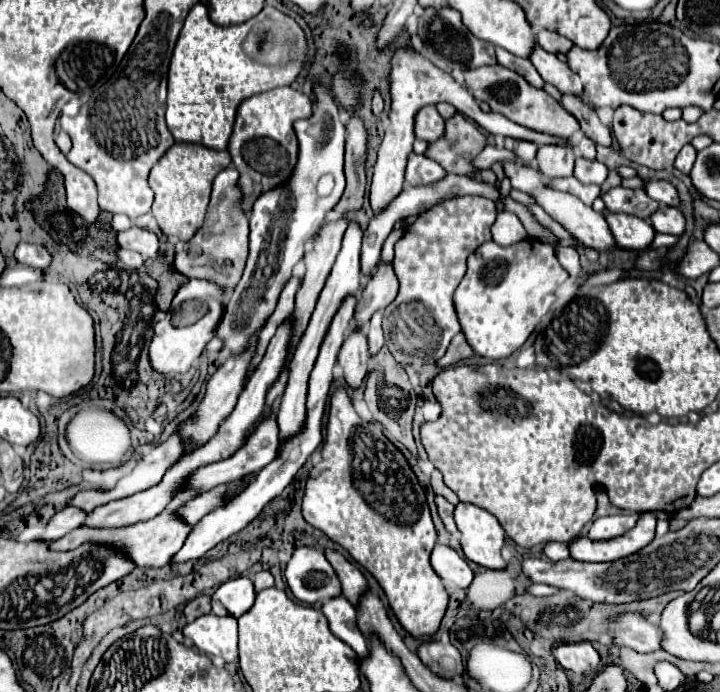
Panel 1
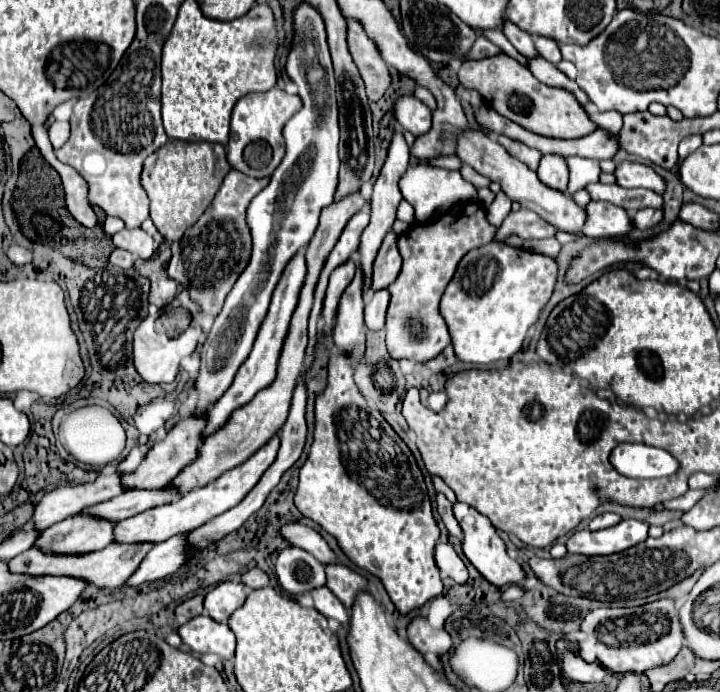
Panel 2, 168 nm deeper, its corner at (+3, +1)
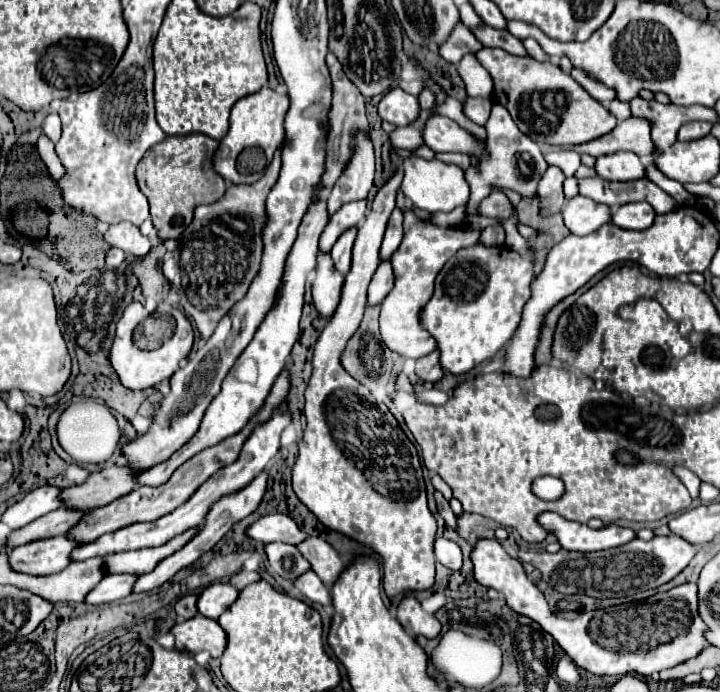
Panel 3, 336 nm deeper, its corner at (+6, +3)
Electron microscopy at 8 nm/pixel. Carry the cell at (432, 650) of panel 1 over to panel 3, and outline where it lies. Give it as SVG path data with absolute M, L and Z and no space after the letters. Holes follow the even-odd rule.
M405 596L397 606L397 620L401 626L411 628L413 634L423 634L425 638L435 638L441 632L441 624L435 616L427 614L413 596Z

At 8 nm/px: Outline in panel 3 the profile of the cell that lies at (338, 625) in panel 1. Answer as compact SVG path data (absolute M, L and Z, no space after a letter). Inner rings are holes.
M307 570L305 574L301 574L301 578L295 580L295 586L311 600L311 602L319 602L319 604L329 604L331 596L329 596L329 588L319 580L319 576L313 570Z

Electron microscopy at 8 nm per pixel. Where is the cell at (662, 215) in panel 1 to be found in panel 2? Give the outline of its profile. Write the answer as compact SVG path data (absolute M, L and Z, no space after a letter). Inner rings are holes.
M644 208L644 210L638 210L636 216L632 218L632 224L638 228L638 230L648 230L648 228L654 228L656 224L660 224L664 218L664 212L662 210L654 210L654 208Z

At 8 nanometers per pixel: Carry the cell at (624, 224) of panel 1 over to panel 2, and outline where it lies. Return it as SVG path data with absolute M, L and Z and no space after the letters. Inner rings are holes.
M590 202L586 206L588 218L582 234L588 238L618 238L632 232L632 218L620 206L608 202Z

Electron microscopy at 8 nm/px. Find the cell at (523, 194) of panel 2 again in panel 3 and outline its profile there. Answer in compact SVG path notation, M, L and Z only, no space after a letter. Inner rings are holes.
M433 114L427 118L423 128L423 140L433 152L461 152L467 156L481 156L485 152L485 144L477 142L469 132L465 132L457 122Z

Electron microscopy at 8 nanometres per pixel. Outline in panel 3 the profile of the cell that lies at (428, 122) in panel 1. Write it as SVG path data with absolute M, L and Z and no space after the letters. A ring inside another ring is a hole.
M401 88L389 90L379 102L379 116L395 126L407 126L419 116L419 100Z

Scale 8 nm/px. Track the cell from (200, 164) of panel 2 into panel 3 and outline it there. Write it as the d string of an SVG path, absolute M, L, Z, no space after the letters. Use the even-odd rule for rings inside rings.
M205 134L167 136L155 144L137 166L137 182L151 206L151 222L161 240L177 238L193 220L193 210L199 204L217 202L225 190L225 180L213 170L211 156L217 150L217 140Z

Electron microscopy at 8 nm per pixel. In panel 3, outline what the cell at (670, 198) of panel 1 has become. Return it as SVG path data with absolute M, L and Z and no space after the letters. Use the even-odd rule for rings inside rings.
M615 152L599 156L595 162L595 172L607 180L637 180L645 176L645 166L641 164L639 156L633 152Z

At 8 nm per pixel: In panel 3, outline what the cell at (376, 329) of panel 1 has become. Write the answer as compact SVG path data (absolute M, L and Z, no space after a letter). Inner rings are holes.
M381 260L379 262L379 268L377 272L373 274L373 280L369 284L369 304L381 304L383 298L391 292L393 288L393 268L391 268L391 262L389 260Z

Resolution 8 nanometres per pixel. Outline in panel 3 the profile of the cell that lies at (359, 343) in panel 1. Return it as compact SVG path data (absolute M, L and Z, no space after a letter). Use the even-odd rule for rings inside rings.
M319 252L311 292L313 292L315 308L325 318L329 318L333 314L333 310L337 308L343 282L344 276L335 269L330 254Z

